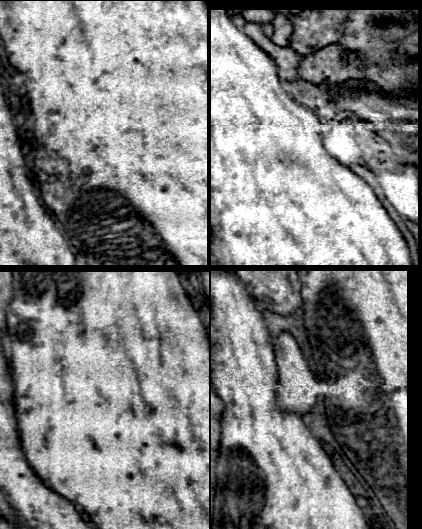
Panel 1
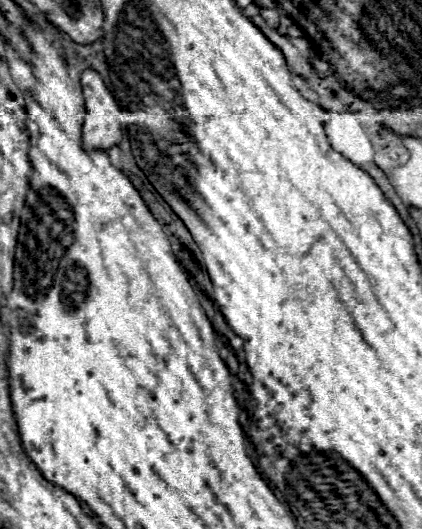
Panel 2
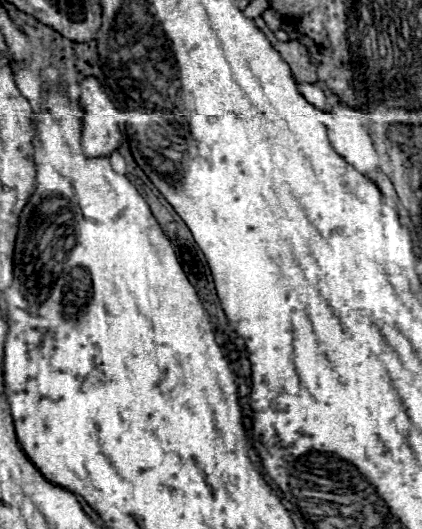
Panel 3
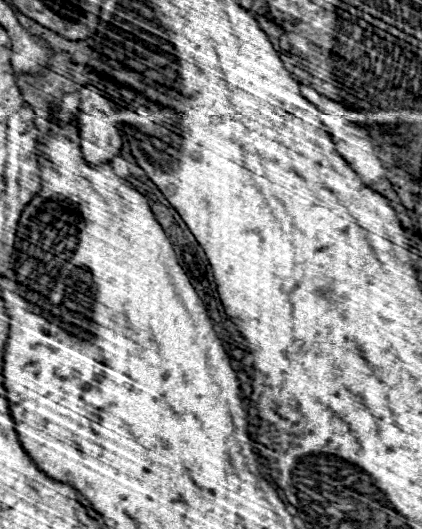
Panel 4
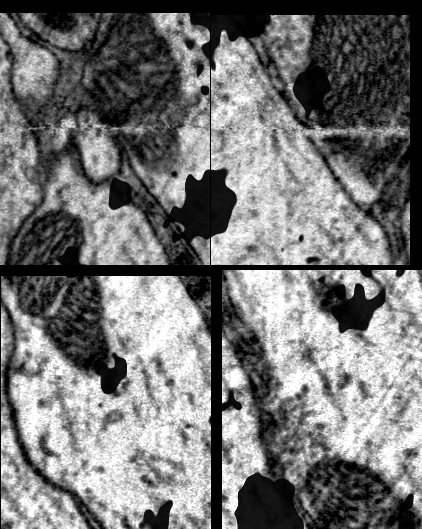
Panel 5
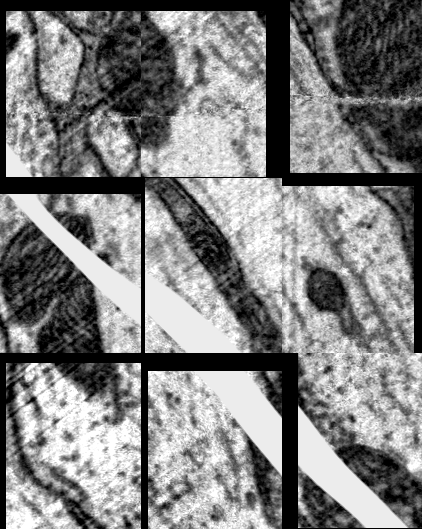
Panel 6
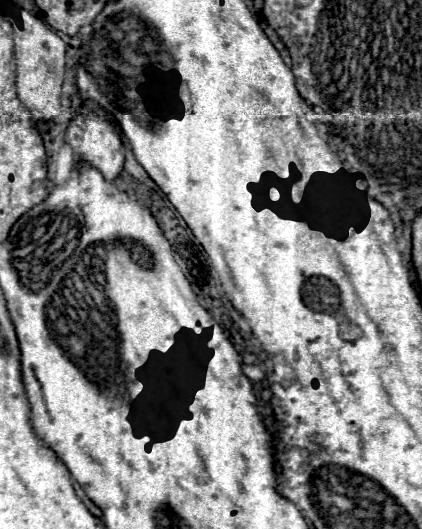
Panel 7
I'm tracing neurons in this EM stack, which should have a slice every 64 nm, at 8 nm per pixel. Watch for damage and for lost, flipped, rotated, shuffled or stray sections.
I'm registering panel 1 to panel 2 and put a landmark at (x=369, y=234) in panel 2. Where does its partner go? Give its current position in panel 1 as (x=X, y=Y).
(x=365, y=244)

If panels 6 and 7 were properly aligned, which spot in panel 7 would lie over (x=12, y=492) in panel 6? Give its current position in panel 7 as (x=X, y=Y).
(x=19, y=470)

